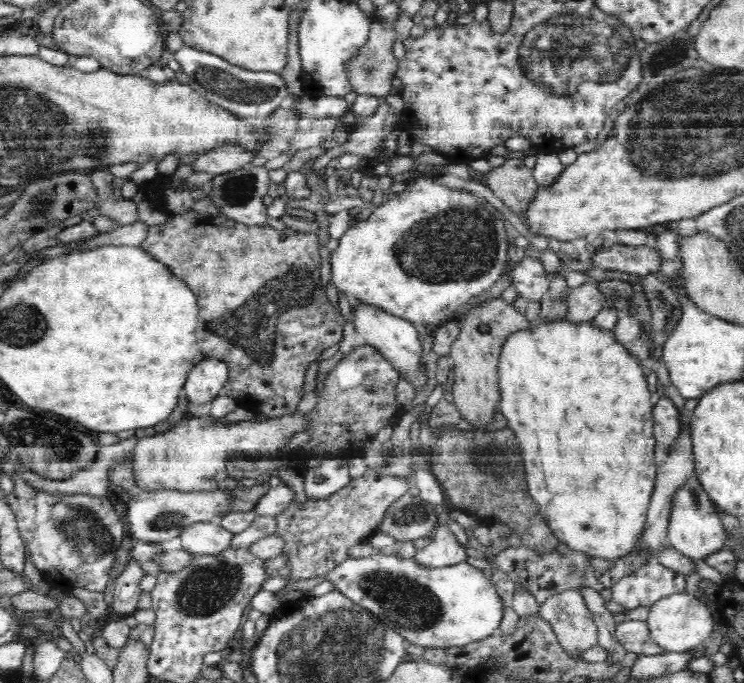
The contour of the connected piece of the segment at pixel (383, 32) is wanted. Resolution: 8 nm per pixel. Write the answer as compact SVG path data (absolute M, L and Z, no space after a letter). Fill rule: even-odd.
M373 18L370 24L370 32L366 45L360 49L360 53L356 59L353 59L349 66L349 80L353 91L357 95L371 95L376 97L386 97L390 93L392 81L394 80L399 66L397 59L394 56L393 44L396 40L396 31L392 22L378 21Z

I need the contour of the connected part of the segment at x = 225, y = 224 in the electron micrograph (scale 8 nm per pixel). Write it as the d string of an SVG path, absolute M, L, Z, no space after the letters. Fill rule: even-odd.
M174 214L170 224L149 226L148 236L140 247L152 255L154 259L165 264L176 277L181 278L196 293L197 305L199 308L197 330L198 349L204 358L215 357L216 360L224 361L229 368L229 376L226 384L222 388L222 394L232 397L239 407L245 408L255 413L257 416L266 415L267 418L275 416L291 415L296 410L304 393L304 374L308 370L308 364L317 360L322 353L330 353L336 347L336 342L340 342L343 337L346 318L340 316L338 310L334 310L328 300L324 300L324 292L320 290L320 248L318 248L317 233L298 232L295 234L290 230L285 233L277 231L270 225L248 226L236 222L224 215L217 215L216 218L208 215L206 218L202 214Z

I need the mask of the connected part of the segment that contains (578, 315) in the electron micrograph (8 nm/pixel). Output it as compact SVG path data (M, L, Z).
M587 282L572 289L566 298L568 314L565 320L582 324L590 322L606 305L604 293L599 289L598 283Z

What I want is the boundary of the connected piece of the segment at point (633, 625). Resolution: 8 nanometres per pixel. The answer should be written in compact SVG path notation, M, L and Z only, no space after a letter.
M630 620L616 626L616 639L627 652L642 655L662 654L666 650L652 640L647 621Z

